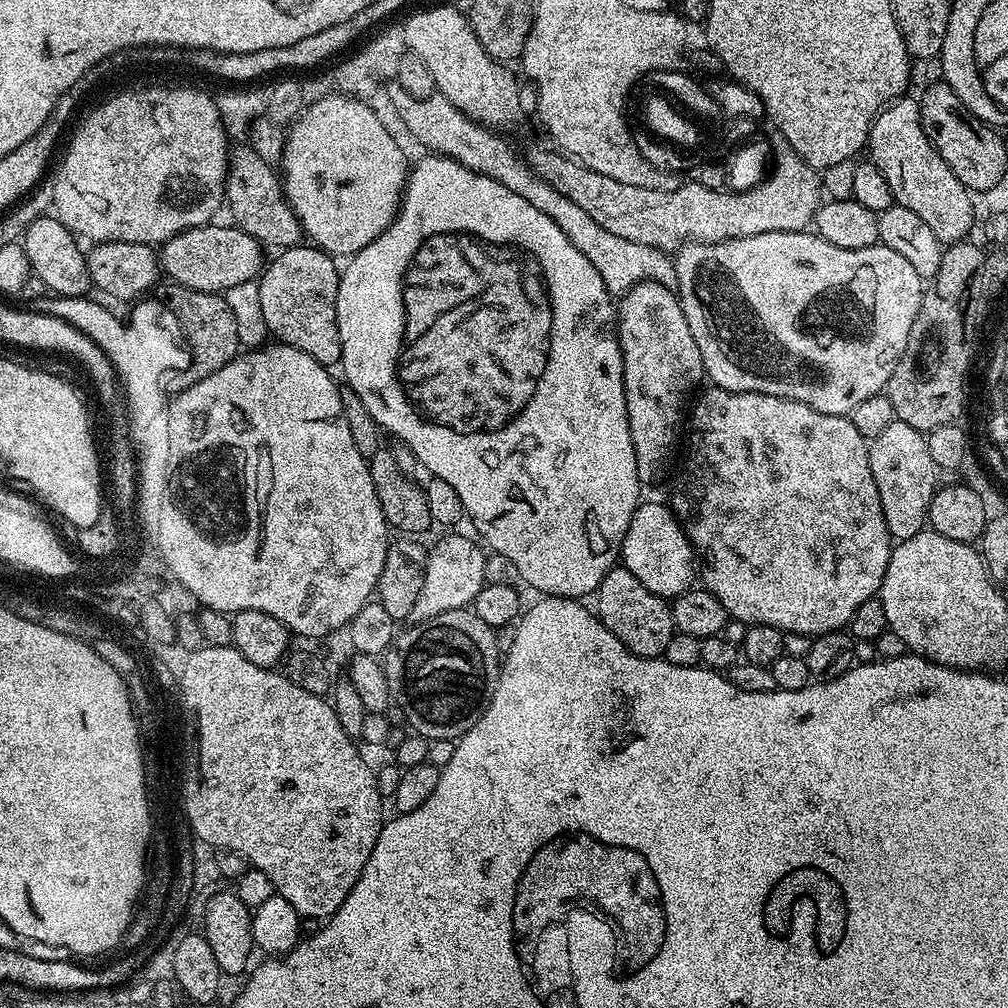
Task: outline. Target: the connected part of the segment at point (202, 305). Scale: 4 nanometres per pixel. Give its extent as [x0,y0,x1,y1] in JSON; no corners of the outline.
[169,286,241,384]

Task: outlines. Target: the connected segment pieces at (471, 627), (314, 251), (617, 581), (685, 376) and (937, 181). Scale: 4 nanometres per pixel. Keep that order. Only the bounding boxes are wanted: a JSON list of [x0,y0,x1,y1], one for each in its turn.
[[382,607,500,740],[258,246,341,366],[594,566,674,657],[618,282,705,486],[866,95,973,244]]

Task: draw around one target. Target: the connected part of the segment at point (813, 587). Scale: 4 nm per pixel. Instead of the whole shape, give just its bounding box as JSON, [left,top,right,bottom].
[670,387,894,637]

